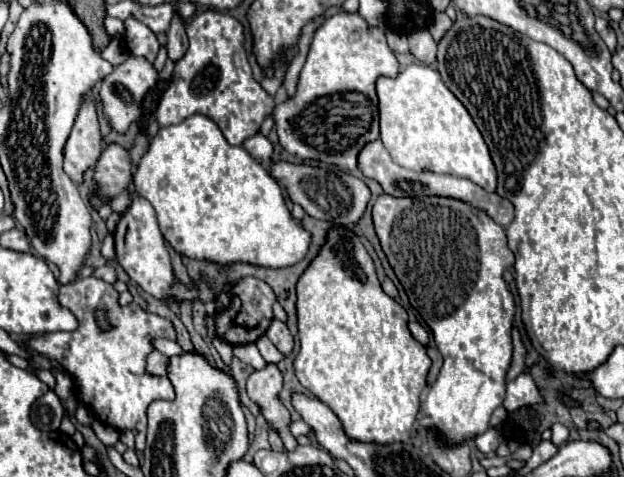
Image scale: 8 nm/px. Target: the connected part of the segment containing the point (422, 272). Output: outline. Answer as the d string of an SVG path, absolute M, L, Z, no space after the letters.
M381 194L373 204L373 224L383 246L383 252L403 284L409 302L425 324L433 330L435 344L443 354L443 366L421 404L423 428L437 428L445 440L459 444L465 438L477 436L489 428L489 418L505 398L505 376L513 358L511 328L515 318L515 300L503 280L503 272L513 266L515 258L507 246L505 230L477 206L457 198L425 196L425 198L395 198Z

